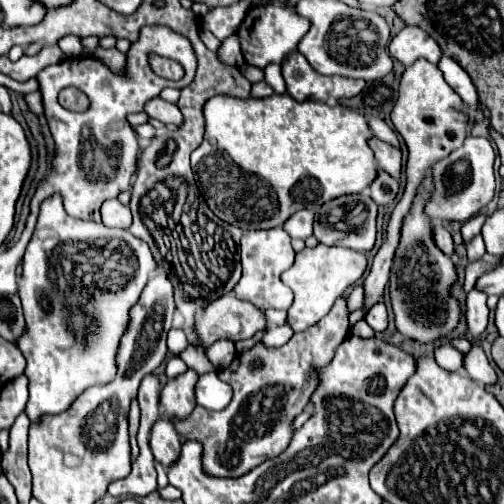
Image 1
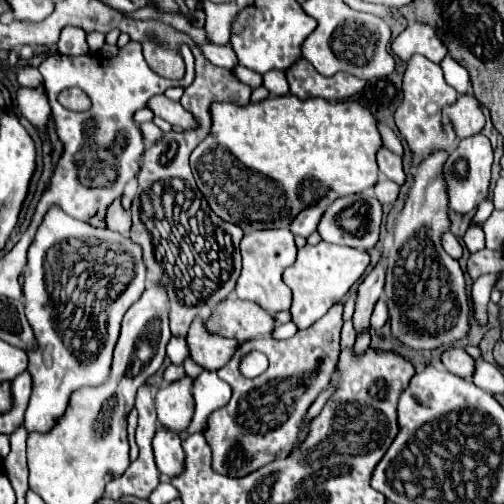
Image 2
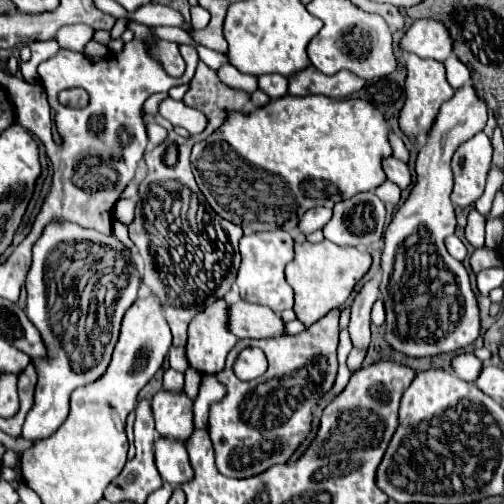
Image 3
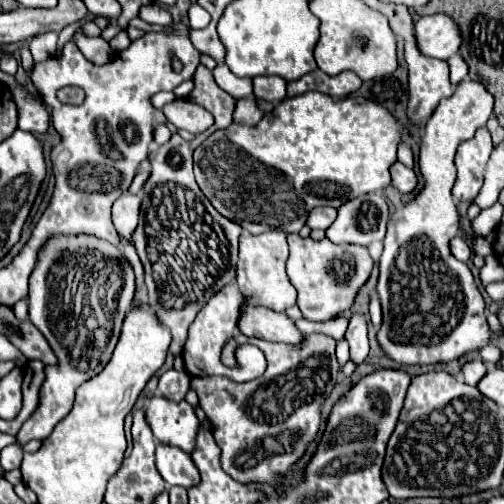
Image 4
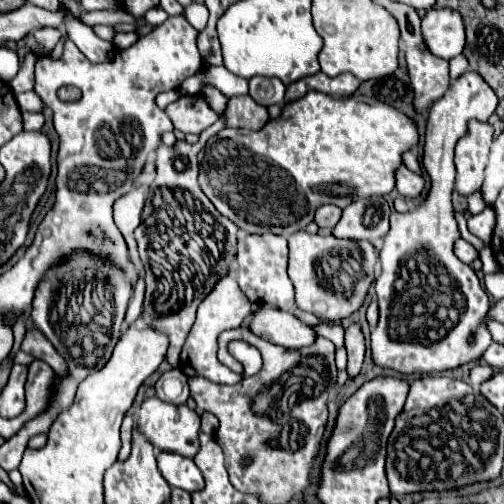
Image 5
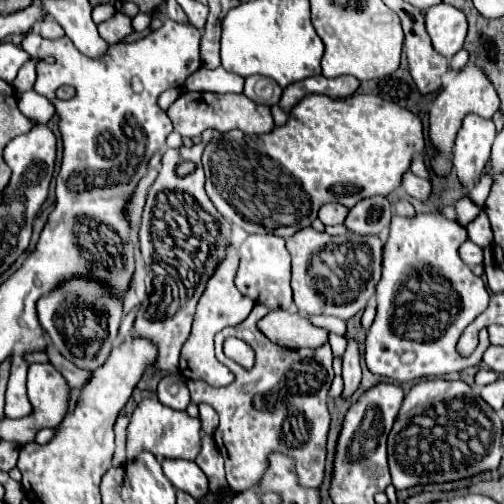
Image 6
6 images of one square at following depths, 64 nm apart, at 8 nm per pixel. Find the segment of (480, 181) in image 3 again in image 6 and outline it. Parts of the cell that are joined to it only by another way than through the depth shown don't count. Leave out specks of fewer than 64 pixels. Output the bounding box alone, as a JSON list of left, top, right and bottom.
[454,114,496,188]

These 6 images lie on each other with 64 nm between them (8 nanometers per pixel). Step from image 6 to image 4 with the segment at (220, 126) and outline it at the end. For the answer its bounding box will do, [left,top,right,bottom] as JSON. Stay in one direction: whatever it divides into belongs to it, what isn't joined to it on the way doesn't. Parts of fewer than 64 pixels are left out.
[162,98,264,134]

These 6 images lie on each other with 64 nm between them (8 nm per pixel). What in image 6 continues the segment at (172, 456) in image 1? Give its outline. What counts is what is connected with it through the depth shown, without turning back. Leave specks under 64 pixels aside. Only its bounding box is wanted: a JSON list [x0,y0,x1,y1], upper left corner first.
[162,460,208,500]

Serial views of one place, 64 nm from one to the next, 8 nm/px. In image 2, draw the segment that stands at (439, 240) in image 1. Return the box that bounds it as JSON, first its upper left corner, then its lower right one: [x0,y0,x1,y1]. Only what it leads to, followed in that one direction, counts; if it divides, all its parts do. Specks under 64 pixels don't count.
[442,232,462,258]

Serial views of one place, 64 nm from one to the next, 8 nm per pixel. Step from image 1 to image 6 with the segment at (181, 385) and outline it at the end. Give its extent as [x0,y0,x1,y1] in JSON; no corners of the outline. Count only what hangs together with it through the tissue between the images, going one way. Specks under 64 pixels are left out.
[128,398,200,460]

